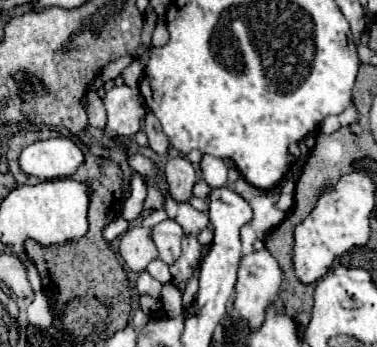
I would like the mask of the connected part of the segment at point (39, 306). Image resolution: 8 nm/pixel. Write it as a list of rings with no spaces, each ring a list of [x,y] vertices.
[[[33,268],[27,270],[29,272],[29,280],[35,293],[35,300],[27,308],[27,320],[29,324],[37,326],[37,328],[51,328],[53,326],[53,310],[51,310],[48,298],[43,293],[41,278],[37,271]]]

